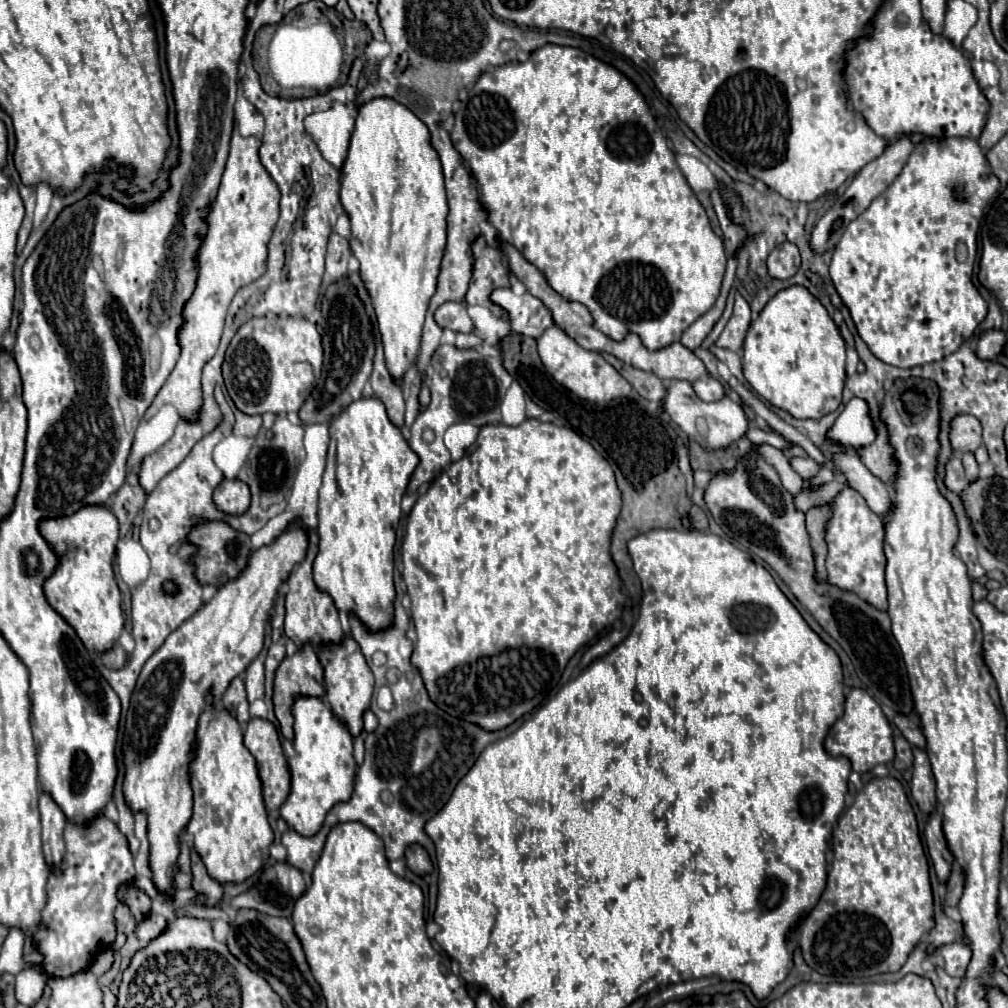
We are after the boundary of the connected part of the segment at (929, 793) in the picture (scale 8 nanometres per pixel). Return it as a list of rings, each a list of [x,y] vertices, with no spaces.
[[[913,747],[913,781],[911,781],[911,795],[917,801],[923,813],[931,813],[935,809],[935,777],[929,765],[929,757],[923,749]]]

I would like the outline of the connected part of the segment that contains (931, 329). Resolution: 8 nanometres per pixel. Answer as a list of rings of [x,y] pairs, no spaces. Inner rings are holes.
[[[943,137],[939,141],[933,139],[925,139],[919,145],[915,145],[913,153],[909,155],[903,171],[899,173],[899,177],[891,183],[891,187],[887,187],[885,193],[881,193],[867,211],[863,211],[853,223],[849,223],[849,227],[845,229],[841,241],[837,243],[837,249],[833,253],[833,261],[831,261],[831,281],[841,297],[841,301],[845,303],[845,307],[849,309],[853,323],[857,327],[859,337],[869,345],[871,353],[881,359],[883,363],[895,365],[895,367],[917,367],[917,365],[925,365],[925,363],[933,363],[939,361],[951,353],[955,353],[977,329],[977,325],[985,319],[987,315],[987,303],[983,301],[983,297],[979,295],[977,287],[971,283],[971,275],[973,275],[973,257],[977,255],[977,229],[979,229],[979,221],[983,217],[983,209],[989,203],[989,199],[999,191],[999,179],[997,175],[991,171],[991,165],[987,163],[981,145],[975,139],[969,137]],[[957,243],[965,243],[969,249],[969,257],[965,263],[959,263],[955,257],[955,247]]]

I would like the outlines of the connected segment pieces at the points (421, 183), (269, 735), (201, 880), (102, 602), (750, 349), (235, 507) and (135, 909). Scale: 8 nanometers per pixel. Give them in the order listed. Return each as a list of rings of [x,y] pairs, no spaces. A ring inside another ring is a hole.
[[[375,97],[359,107],[347,159],[341,167],[341,205],[351,219],[351,251],[361,263],[361,277],[371,295],[387,369],[401,379],[419,351],[419,339],[427,303],[435,293],[439,259],[445,247],[447,199],[437,151],[431,147],[427,125],[405,105],[391,97]]]
[[[251,719],[245,729],[245,747],[257,761],[267,811],[279,809],[289,795],[289,771],[275,725],[267,719]]]
[[[191,849],[191,869],[193,869],[193,887],[201,893],[199,901],[207,907],[215,907],[223,897],[223,885],[213,877],[209,877],[205,863],[195,849]]]
[[[81,507],[71,517],[39,523],[39,529],[59,555],[59,567],[43,585],[49,605],[77,631],[87,651],[101,655],[113,649],[125,629],[121,593],[113,573],[115,545],[119,541],[115,515],[107,507]]]
[[[805,287],[779,291],[749,327],[743,347],[743,375],[771,405],[797,419],[819,419],[841,403],[845,383],[845,341],[827,309]]]
[[[223,479],[223,483],[219,483],[219,487],[215,489],[213,499],[221,511],[241,515],[251,503],[251,491],[245,481]]]
[[[133,881],[121,883],[119,891],[117,891],[117,899],[121,903],[125,903],[133,915],[143,915],[143,911],[147,911],[147,907],[151,907],[151,899],[145,891],[141,891]]]

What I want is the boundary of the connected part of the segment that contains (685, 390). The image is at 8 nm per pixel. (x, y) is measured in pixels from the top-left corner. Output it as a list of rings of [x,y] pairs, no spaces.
[[[667,381],[667,395],[663,399],[665,411],[671,417],[675,425],[689,437],[693,437],[701,447],[705,449],[719,449],[725,447],[737,439],[741,439],[747,431],[747,415],[739,403],[735,403],[729,397],[723,397],[721,401],[705,403],[701,401],[695,391],[691,389],[689,381]]]

